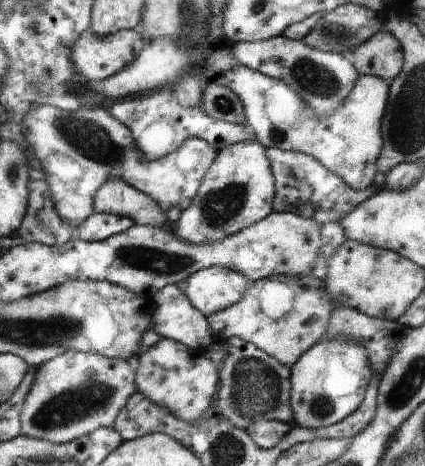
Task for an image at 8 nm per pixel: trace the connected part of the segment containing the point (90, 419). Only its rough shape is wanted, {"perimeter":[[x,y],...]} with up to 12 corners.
{"perimeter":[[68,350],[39,368],[23,434],[113,429],[139,390],[127,359]]}

